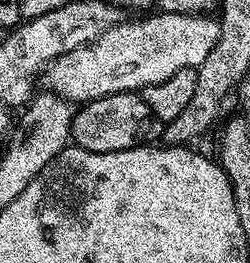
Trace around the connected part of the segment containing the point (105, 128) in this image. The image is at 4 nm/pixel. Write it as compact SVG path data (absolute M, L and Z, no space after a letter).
M122 91L82 104L76 110L71 126L71 143L93 153L117 153L134 147L145 147L160 142L164 124L145 105L142 94Z

